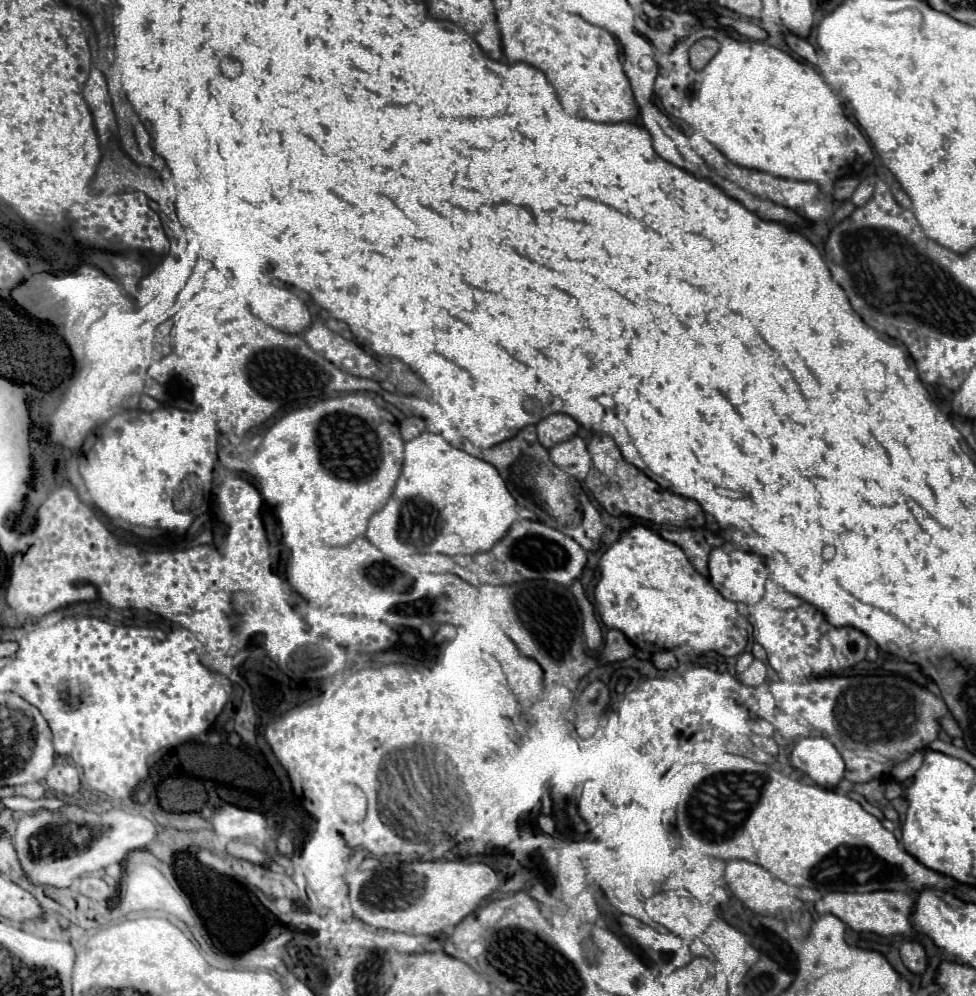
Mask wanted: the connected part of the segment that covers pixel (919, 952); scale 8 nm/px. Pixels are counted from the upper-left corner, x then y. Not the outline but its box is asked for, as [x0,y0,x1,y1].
[901,942,927,974]

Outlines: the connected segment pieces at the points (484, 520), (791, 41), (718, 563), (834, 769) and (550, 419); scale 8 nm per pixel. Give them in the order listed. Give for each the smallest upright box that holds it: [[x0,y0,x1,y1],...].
[[367,391,519,556],[785,34,817,64],[709,544,769,606],[791,736,845,786],[537,414,579,450]]

